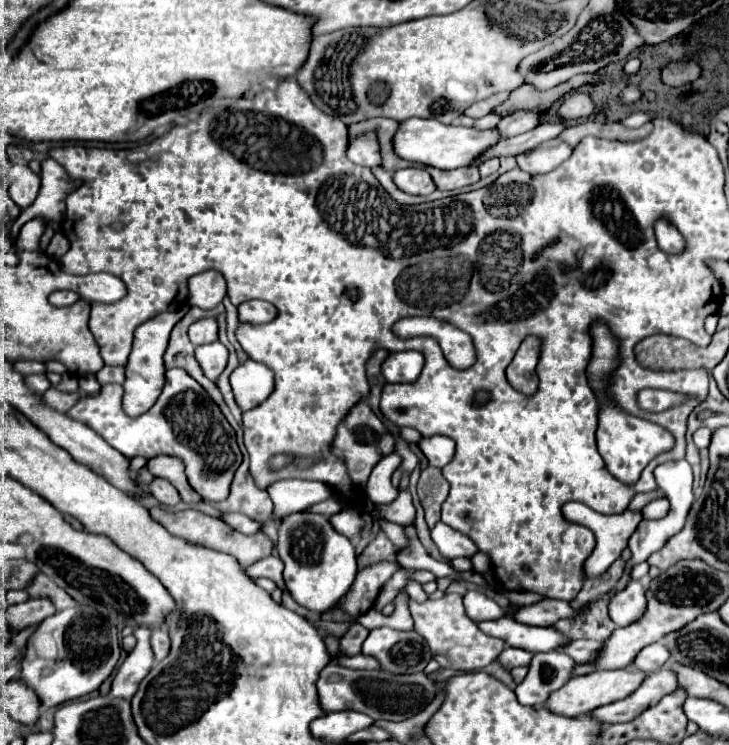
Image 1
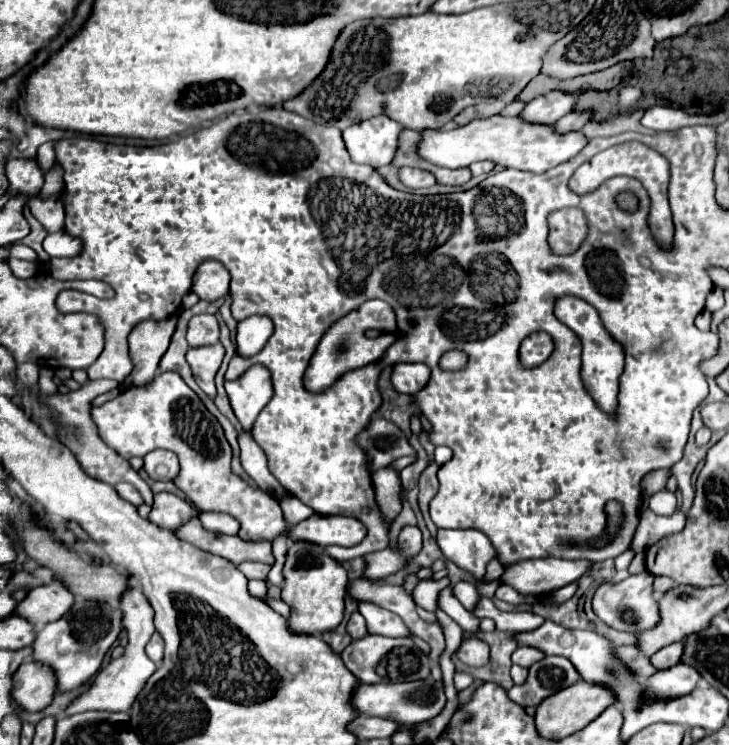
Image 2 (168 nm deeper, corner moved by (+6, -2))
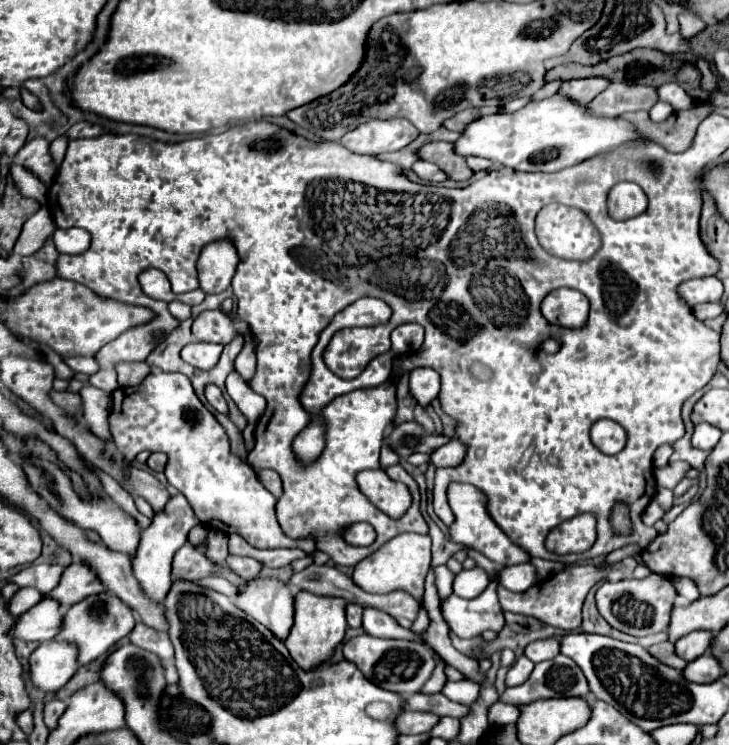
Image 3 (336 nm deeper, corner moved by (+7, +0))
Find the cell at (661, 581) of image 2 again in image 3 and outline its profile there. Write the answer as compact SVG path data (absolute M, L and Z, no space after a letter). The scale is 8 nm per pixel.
M671 577L673 587L677 589L677 595L674 600L675 606L687 606L699 597L699 591L695 587L695 583L687 577Z

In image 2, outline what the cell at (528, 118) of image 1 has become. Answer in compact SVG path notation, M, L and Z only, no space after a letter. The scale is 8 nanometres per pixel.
M550 91L526 105L526 109L520 113L520 117L534 121L534 123L546 123L554 125L560 117L574 111L578 103L580 93L566 93L566 91Z

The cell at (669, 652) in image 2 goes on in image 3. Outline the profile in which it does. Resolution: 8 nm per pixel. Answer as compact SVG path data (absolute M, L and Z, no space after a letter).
M693 631L675 643L675 653L685 661L693 661L699 655L703 655L709 645L711 645L711 633Z

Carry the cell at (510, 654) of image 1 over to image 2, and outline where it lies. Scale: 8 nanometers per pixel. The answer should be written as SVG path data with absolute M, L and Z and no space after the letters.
M526 645L518 647L518 651L514 651L514 655L512 655L512 663L522 665L522 667L532 667L540 659L544 659L544 653L540 649L526 647Z

